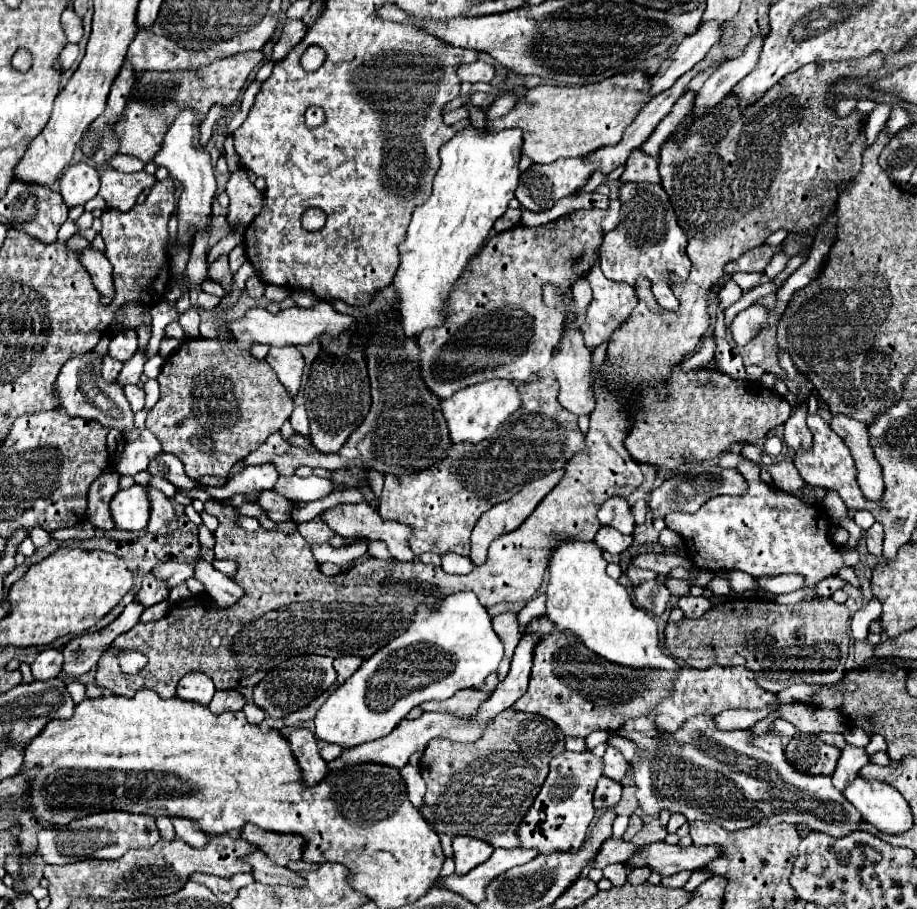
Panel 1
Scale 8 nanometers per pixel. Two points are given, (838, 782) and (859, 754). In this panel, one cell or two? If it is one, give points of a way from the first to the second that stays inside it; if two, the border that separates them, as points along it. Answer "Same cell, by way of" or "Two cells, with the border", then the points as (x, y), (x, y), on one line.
Same cell, by way of (843, 766)

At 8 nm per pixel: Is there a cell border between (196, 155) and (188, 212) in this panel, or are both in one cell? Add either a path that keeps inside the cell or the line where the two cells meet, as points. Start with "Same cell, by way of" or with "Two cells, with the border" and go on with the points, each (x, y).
Same cell, by way of (196, 184)

